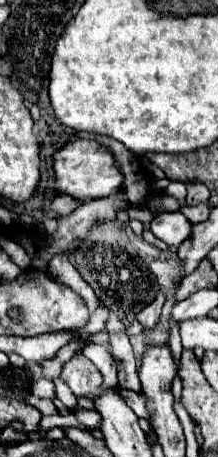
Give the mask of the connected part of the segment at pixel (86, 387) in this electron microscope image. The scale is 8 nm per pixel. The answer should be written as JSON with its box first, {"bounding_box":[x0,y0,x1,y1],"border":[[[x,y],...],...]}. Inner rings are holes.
{"bounding_box":[61,353,102,397],"border":[[[76,353],[65,363],[61,375],[76,397],[94,393],[102,385],[102,373],[82,353]]]}

